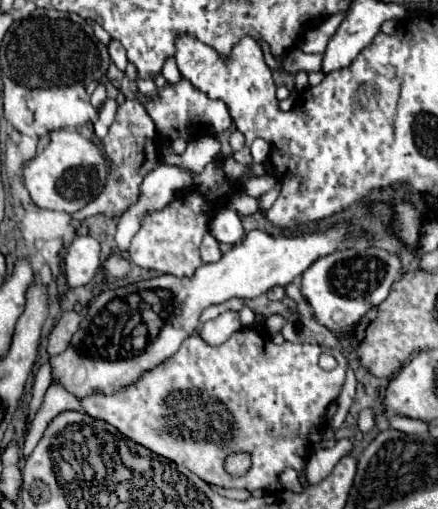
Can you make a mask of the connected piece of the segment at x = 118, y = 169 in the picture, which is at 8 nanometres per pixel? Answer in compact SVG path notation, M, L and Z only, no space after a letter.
M125 101L117 109L117 117L109 127L107 137L103 139L103 155L109 165L109 179L97 199L93 199L89 205L85 205L81 211L73 213L73 219L87 219L91 215L105 215L105 217L121 217L121 211L125 207L131 207L137 203L137 195L141 195L141 183L153 167L159 165L159 147L157 147L157 131L147 115L147 111L137 101Z

